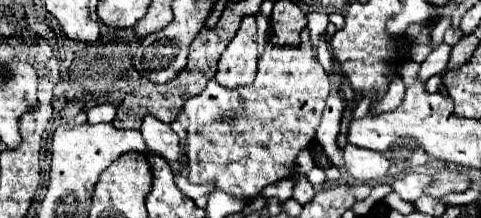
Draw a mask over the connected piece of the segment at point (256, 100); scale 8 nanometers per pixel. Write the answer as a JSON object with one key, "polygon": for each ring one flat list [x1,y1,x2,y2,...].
{"polygon":[[307,28,303,30,299,48,279,48,273,44,265,44,265,54,259,60,257,78,251,86,229,90,217,84,217,80,209,80,205,90,189,98,187,104,183,106,183,112,189,118,187,126,189,180,193,184,215,180,219,190,225,190,245,200,253,200,265,186,293,176,297,154,315,138,327,94,329,94,329,78,313,56]]}

